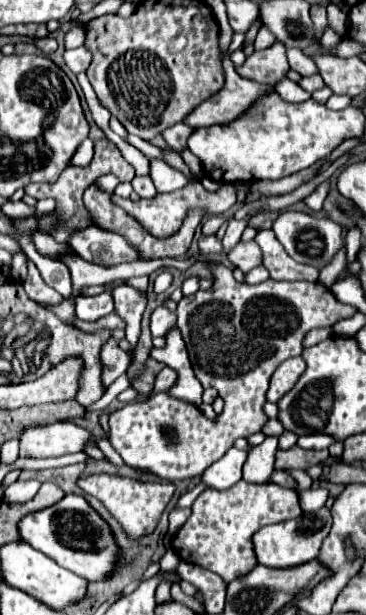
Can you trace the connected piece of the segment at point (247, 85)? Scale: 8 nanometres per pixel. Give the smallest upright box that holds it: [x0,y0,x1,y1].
[185,50,273,126]

